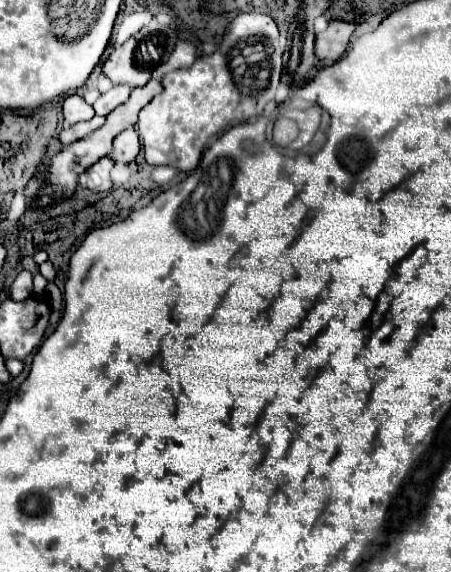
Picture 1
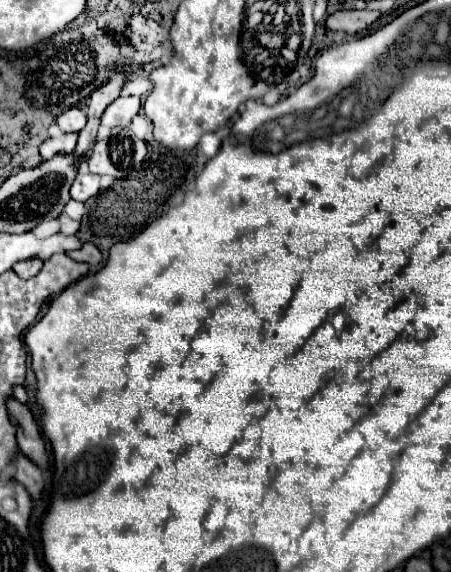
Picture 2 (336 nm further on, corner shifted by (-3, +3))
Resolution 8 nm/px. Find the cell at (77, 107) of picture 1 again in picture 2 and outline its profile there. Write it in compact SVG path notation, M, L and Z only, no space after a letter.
M73 106L69 110L65 110L59 118L57 118L57 124L63 132L81 132L85 128L85 122L87 122L87 116L81 108Z

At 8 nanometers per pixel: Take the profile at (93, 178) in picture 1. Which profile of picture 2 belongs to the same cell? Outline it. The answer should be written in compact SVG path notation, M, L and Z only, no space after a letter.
M79 172L73 186L71 186L71 198L85 202L91 196L95 196L101 190L101 176L91 174L91 172Z

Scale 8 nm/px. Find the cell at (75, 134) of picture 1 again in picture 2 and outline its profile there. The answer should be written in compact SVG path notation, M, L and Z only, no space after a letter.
M73 132L61 134L57 138L49 138L47 142L41 144L41 158L43 160L49 160L55 154L73 152L75 150L75 144L77 144L77 134L73 134Z

